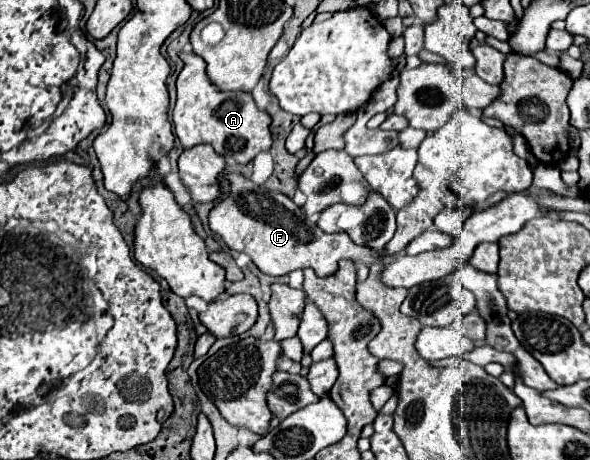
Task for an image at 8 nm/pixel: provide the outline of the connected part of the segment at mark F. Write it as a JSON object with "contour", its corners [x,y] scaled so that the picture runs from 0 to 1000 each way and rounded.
{"contour":[[[388,376],[388,428],[368,437],[354,463],[354,493],[368,507],[381,533],[395,546],[419,550],[429,572],[453,598],[486,598],[500,585],[527,580],[541,602],[564,598],[578,563],[619,567],[622,576],[639,572],[642,550],[625,537],[602,533],[592,511],[551,507],[534,485],[517,476],[517,463],[497,441],[497,433],[480,420],[453,415],[432,402],[408,376]]]}

